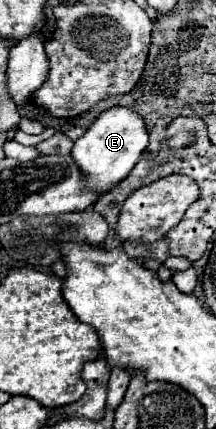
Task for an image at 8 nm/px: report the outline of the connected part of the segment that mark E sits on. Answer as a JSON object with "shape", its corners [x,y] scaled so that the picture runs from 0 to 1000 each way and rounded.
{"shape":[[[519,249],[481,259],[417,301],[343,333],[333,366],[389,403],[389,431],[417,445],[491,445],[611,399],[639,380],[657,352],[685,343],[685,301],[648,263],[620,263],[583,249]]]}

